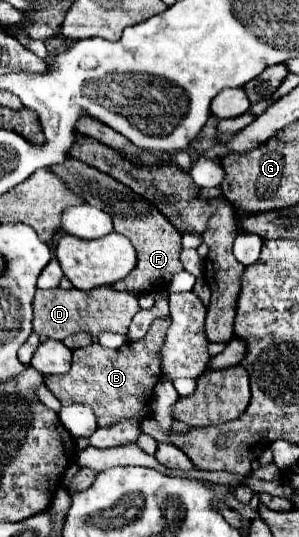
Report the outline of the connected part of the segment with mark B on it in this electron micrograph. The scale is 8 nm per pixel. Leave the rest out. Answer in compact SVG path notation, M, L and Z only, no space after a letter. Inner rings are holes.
M160 318L152 324L146 338L138 342L126 342L116 350L104 348L98 342L78 348L74 350L70 372L64 376L46 376L44 384L64 406L72 402L90 404L100 428L110 428L132 418L138 418L138 422L142 422L142 418L148 412L154 386L162 376L158 350L164 344L168 326L170 318Z

